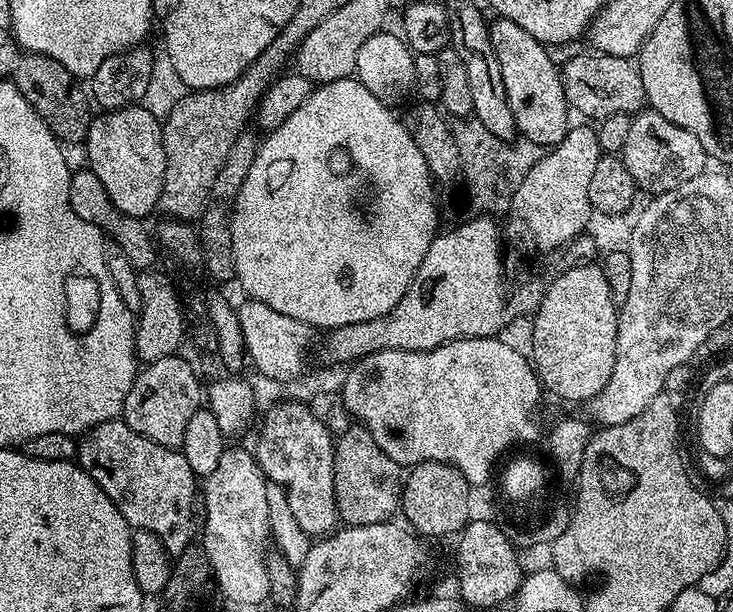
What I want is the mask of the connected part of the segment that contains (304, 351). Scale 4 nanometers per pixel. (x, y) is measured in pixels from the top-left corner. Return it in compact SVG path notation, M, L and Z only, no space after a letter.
M251 298L245 299L237 307L238 322L242 326L244 350L255 371L272 379L289 382L306 372L304 363L308 360L308 347L312 344L314 329L303 324L298 318L290 318L286 314L278 314L278 310L270 310L262 302Z

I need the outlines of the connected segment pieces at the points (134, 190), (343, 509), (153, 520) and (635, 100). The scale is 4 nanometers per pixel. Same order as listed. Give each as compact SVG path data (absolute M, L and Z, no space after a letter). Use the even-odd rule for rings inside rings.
M144 106L113 108L93 115L92 124L88 127L88 160L90 171L98 174L98 182L106 186L106 194L110 194L110 202L118 206L122 214L148 218L157 211L162 194L162 182L166 178L166 150L162 146L162 120Z
M352 422L334 440L334 494L339 519L350 524L387 524L402 504L402 468L374 442L365 424Z
M123 419L107 420L98 426L89 428L79 437L76 449L76 460L84 473L100 487L118 506L118 510L131 524L133 529L150 530L150 534L158 534L162 546L166 546L168 555L180 556L190 546L188 540L192 536L192 503L198 500L198 477L190 470L190 462L186 462L183 451L158 446L158 442L150 442L142 434L138 434Z
M591 55L572 56L560 68L560 81L569 109L589 116L584 118L592 122L604 120L610 114L632 116L641 111L646 101L639 67L627 56Z

